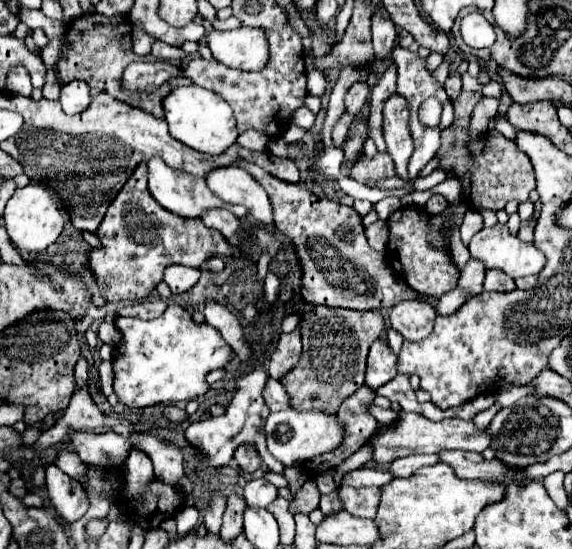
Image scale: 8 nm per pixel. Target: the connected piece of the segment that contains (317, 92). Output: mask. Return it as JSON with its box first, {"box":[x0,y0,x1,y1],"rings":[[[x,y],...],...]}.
{"box":[307,70,327,96],"rings":[[[309,70],[307,72],[307,90],[311,96],[321,96],[325,92],[327,80],[319,70]]]}

